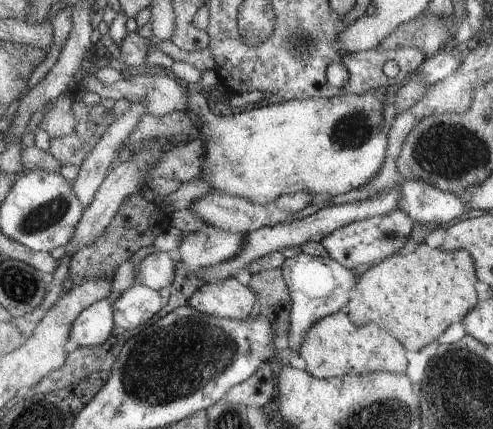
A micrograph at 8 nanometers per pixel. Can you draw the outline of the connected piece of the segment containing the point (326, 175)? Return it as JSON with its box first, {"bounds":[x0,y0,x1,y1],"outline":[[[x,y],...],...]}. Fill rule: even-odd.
{"bounds":[183,84,390,205],"outline":[[[183,84],[191,95],[188,97],[187,111],[192,111],[198,118],[202,129],[200,136],[204,137],[204,145],[206,145],[206,159],[204,159],[204,169],[202,176],[210,180],[210,185],[214,185],[214,189],[219,193],[227,195],[246,197],[250,201],[257,202],[259,205],[267,205],[278,200],[278,197],[297,192],[307,192],[313,197],[320,195],[338,196],[346,194],[353,190],[362,188],[368,181],[371,181],[380,173],[382,163],[386,161],[386,153],[388,153],[388,133],[390,133],[390,125],[384,121],[384,109],[387,104],[385,98],[378,99],[372,92],[364,92],[363,94],[348,94],[335,96],[330,98],[311,98],[306,100],[287,100],[285,103],[278,105],[262,105],[250,111],[242,111],[238,115],[217,117],[210,111],[208,105],[208,92],[203,92],[199,88],[191,87]]]}

